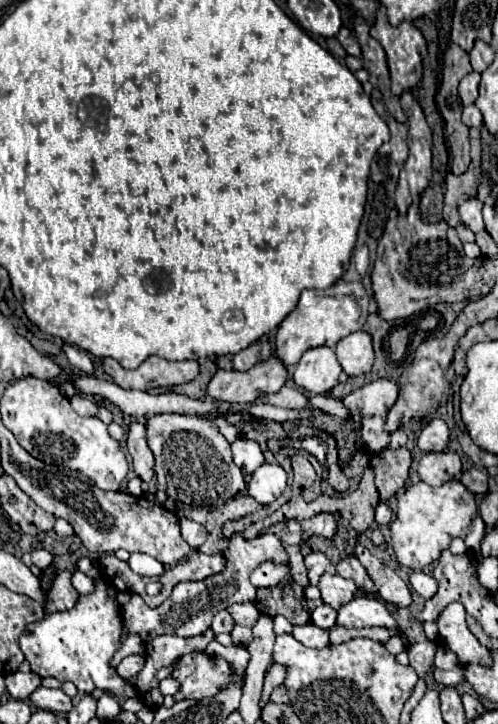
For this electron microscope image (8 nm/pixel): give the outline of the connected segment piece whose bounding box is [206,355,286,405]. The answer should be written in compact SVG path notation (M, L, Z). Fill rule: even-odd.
M272 355L266 363L258 363L244 373L218 369L206 387L206 395L224 403L250 405L262 393L276 393L284 381L286 367Z

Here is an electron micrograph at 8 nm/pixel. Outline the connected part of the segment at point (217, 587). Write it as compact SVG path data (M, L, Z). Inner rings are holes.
M238 533L232 535L230 545L224 553L224 559L226 559L226 565L224 565L222 573L216 573L214 577L206 577L206 581L182 581L182 583L178 583L174 587L172 595L158 607L148 607L140 595L132 595L128 605L122 607L124 631L128 635L132 635L132 633L140 635L140 639L144 643L150 643L154 637L166 635L166 633L180 635L180 637L200 635L210 627L212 617L218 611L228 609L232 603L254 601L256 587L250 583L250 573L258 565L262 565L264 561L274 561L278 565L288 563L286 549L282 547L280 539L272 533L262 533L252 541L242 539L242 535L238 535Z

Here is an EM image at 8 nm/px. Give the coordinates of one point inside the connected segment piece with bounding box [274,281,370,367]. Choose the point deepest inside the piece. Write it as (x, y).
(320, 318)

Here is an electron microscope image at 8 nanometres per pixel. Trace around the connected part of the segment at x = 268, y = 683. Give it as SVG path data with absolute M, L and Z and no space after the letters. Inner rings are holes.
M272 663L272 665L270 665L270 669L268 669L268 673L266 673L266 679L264 679L264 691L262 691L260 707L264 707L264 705L268 703L268 697L270 697L272 689L284 683L284 675L286 675L286 671L284 671L282 665L278 665L278 663Z

